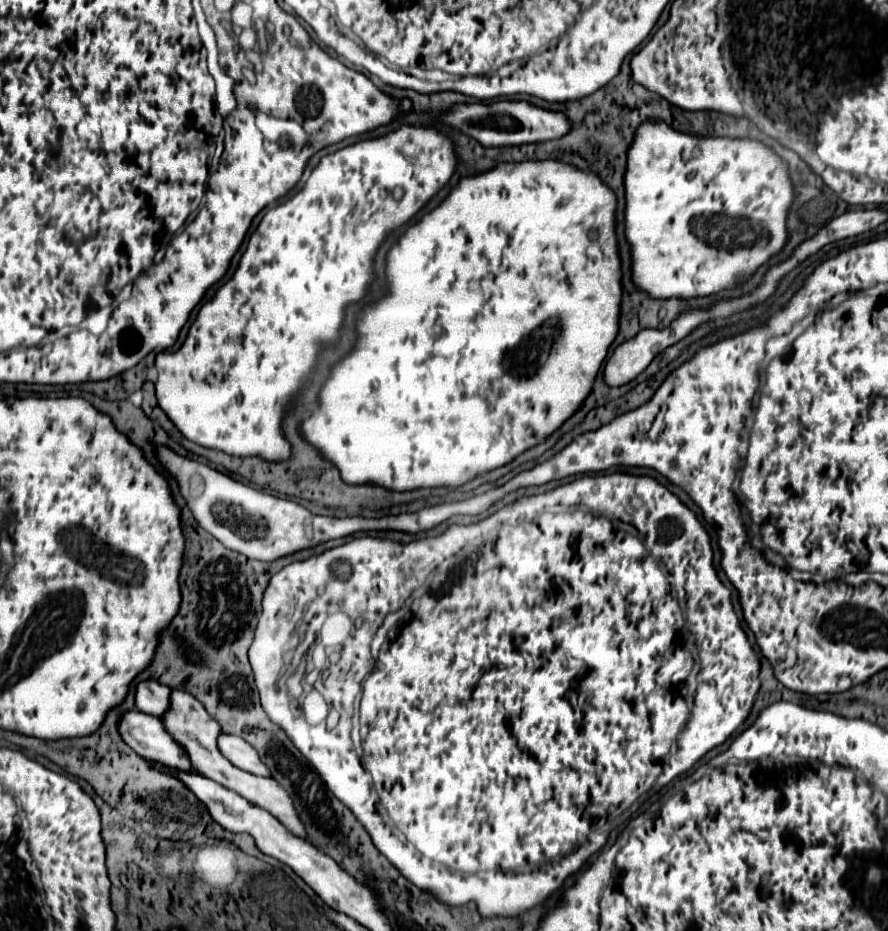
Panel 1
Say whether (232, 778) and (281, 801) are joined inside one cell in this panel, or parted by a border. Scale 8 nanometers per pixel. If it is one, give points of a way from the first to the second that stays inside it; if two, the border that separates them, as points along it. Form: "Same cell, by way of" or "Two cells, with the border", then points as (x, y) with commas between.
Same cell, by way of (256, 794)

